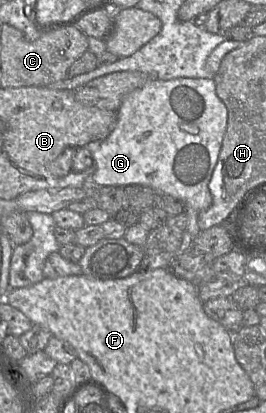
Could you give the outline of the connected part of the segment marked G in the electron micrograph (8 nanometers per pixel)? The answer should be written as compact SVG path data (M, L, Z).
M176 78L176 79L171 79L171 80L161 80L161 79L151 79L149 80L144 86L142 86L141 88L135 89L132 92L130 92L129 94L127 94L122 102L121 105L119 107L119 109L117 110L117 123L114 127L114 129L112 130L112 132L102 141L102 143L100 143L100 147L95 149L93 147L90 147L90 145L84 149L84 150L74 150L75 152L88 152L88 156L89 158L91 158L92 163L96 162L96 169L94 171L94 173L91 176L91 182L89 184L93 184L94 186L128 186L128 185L142 185L142 186L147 186L152 188L153 190L157 191L158 193L161 194L165 194L165 195L169 195L172 196L176 199L178 199L179 201L181 201L184 204L184 212L188 218L188 225L187 225L187 232L192 235L192 237L196 237L199 233L200 233L200 228L198 226L198 216L201 212L205 211L206 209L208 209L211 204L212 204L212 195L210 193L210 190L208 188L208 184L210 182L210 179L212 177L212 173L213 170L216 166L216 163L218 161L218 157L219 157L219 153L222 147L222 141L226 132L226 128L227 128L227 122L228 122L228 110L226 105L222 102L222 100L218 97L217 93L216 93L216 85L215 82L213 80L213 78Z

